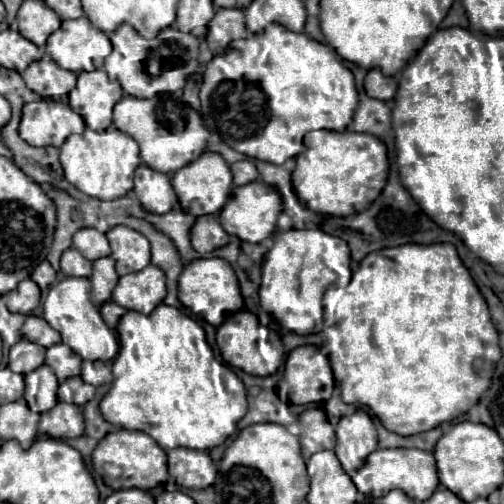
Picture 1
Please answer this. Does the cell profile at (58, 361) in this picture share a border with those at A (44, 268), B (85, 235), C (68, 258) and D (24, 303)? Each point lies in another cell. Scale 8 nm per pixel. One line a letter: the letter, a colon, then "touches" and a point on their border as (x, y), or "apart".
A: apart
B: apart
C: apart
D: apart

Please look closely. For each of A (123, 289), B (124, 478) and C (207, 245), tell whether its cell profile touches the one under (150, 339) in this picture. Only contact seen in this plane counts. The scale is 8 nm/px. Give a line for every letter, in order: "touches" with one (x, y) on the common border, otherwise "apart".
A: touches (142, 312)
B: touches (147, 434)
C: apart

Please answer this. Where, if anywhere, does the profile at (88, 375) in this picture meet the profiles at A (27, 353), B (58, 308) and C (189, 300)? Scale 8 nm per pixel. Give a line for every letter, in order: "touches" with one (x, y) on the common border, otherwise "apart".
A: apart
B: touches (93, 360)
C: apart

